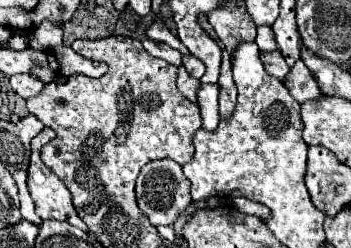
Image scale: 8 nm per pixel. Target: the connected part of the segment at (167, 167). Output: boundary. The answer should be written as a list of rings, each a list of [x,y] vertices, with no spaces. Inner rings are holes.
[[[170,158],[152,160],[150,164],[146,164],[140,170],[138,180],[136,180],[136,196],[138,196],[140,210],[150,218],[150,222],[154,226],[174,224],[178,220],[178,216],[182,214],[182,210],[192,202],[192,198],[190,198],[190,182],[182,174],[180,164],[170,160]]]

